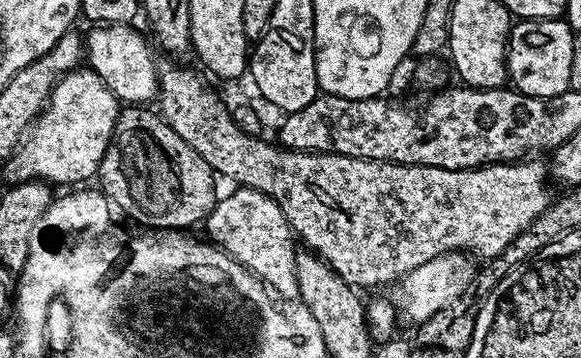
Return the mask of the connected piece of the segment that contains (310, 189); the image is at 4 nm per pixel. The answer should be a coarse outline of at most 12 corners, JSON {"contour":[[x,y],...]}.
{"contour":[[179,63],[157,112],[279,204],[360,290],[496,257],[547,210],[539,159],[442,169],[243,132]]}

